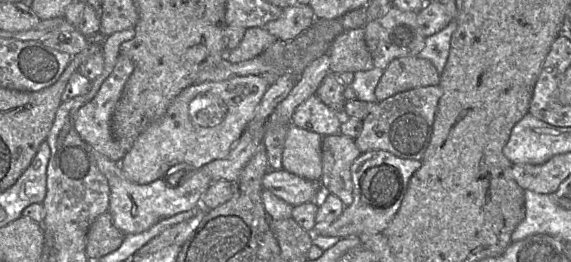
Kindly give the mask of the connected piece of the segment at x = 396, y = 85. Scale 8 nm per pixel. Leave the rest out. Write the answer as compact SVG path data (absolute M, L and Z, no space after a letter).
M410 56L394 59L383 70L375 88L377 102L407 90L440 85L440 73L427 59Z

